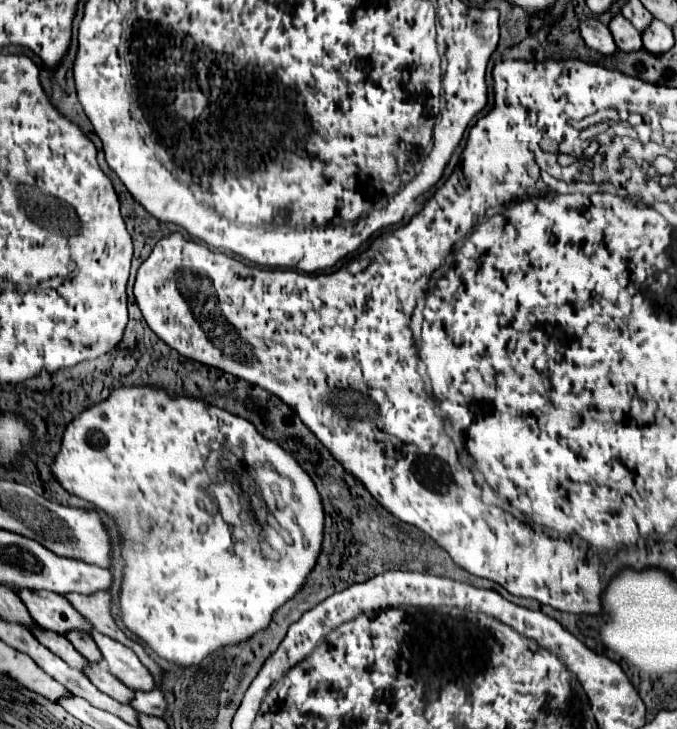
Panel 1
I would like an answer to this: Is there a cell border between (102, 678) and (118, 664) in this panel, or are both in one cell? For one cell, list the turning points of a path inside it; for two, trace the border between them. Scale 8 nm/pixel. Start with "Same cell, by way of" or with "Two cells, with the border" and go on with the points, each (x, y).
Two cells, with the border (104, 663), (106, 667), (108, 667), (108, 669), (121, 682), (123, 682), (123, 684), (126, 684), (129, 688), (131, 688), (131, 690), (135, 691)

